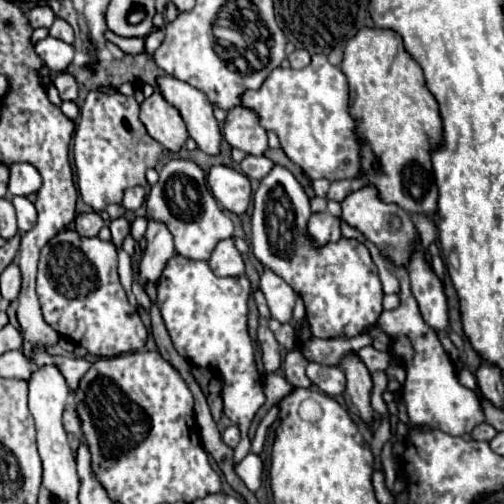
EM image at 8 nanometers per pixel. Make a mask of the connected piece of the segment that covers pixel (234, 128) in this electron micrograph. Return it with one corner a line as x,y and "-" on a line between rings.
233,107
227,111
223,135
231,147
249,155
263,155
267,151
267,131
259,125
257,115
245,107

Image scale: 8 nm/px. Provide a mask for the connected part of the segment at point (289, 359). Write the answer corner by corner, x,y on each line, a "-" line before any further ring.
291,349
283,361
283,371
285,371
285,379
293,385
293,387
311,387
309,377
305,375
305,357
301,355
299,349

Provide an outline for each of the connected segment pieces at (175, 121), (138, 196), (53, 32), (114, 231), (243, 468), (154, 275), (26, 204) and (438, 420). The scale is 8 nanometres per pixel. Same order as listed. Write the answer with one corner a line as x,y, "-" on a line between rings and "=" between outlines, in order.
155,91
141,103
141,123
147,133
169,151
179,151
185,145
187,129
179,111
=
131,187
125,191
123,197
123,207
129,211
137,211
145,201
145,189
143,187
=
55,19
55,23
49,27
49,35
55,39
61,39
65,43
73,43
73,29
63,19
=
119,217
119,219
115,219
115,221
109,223
111,235
113,235
113,239
111,239
113,245
121,247
123,239
129,235
129,227
131,227
131,223
129,223
129,219
125,219
125,217
=
249,453
237,467
235,467
237,475
243,479
243,483
251,489
257,491
261,485
261,473
263,473
263,463
259,459
259,455
=
147,219
145,239
147,239
147,249
145,249
145,255
143,255
141,265
139,265
141,283
147,283
147,281
157,283
167,261
175,255
173,237
171,237
167,225
=
13,197
13,205
17,211
17,225
21,233
27,233
35,221
37,221
37,211
35,205
27,197
=
393,267
401,283
401,305
393,311
383,311
379,317
379,327
393,339
393,353
401,359
407,369
407,381
403,385
403,397
407,405
409,421
415,425
429,425
441,429
449,435
465,435
475,429
475,425
485,421
483,409
479,405
477,393
463,387
455,375
455,365
445,349
441,347
437,333
423,321
419,305
409,291
409,275
403,267

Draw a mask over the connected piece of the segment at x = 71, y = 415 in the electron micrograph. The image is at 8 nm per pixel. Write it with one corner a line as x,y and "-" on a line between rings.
67,407
65,413
63,413
63,425
65,425
65,431
67,433
73,433
73,435
79,435
81,433
79,417
77,417
77,413
71,407

